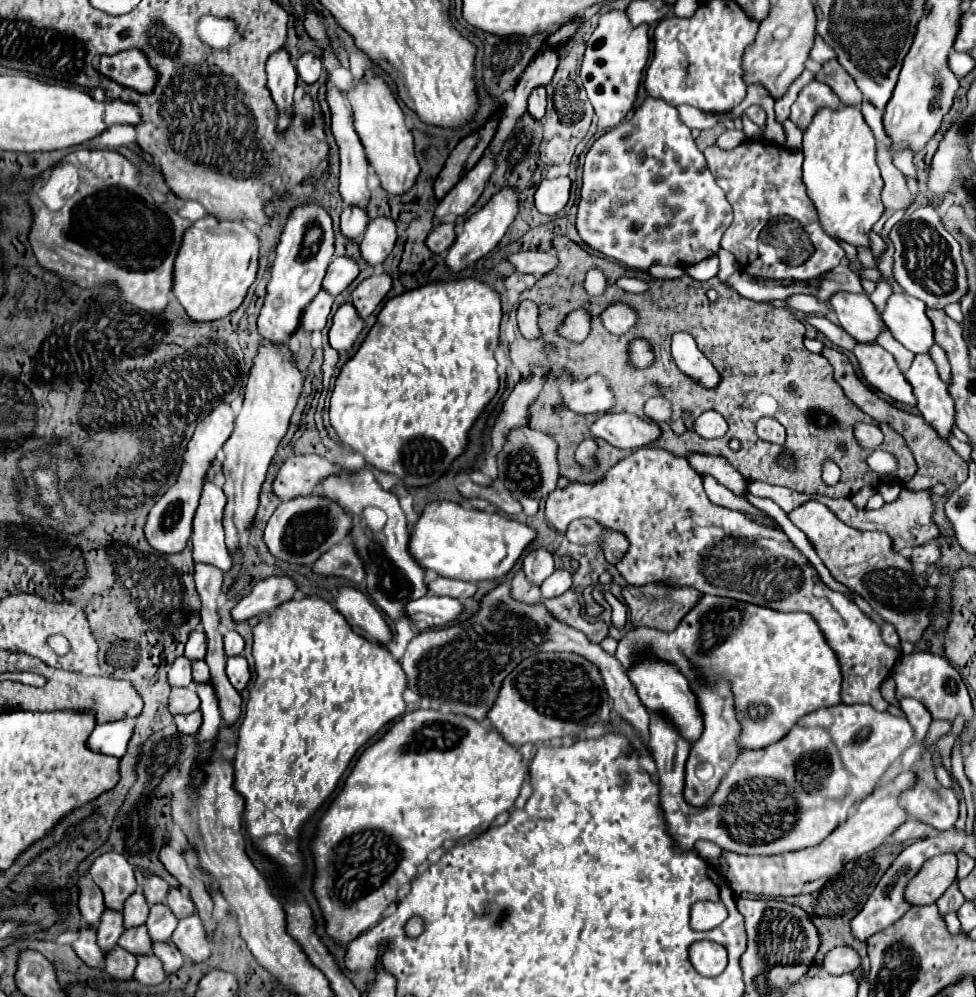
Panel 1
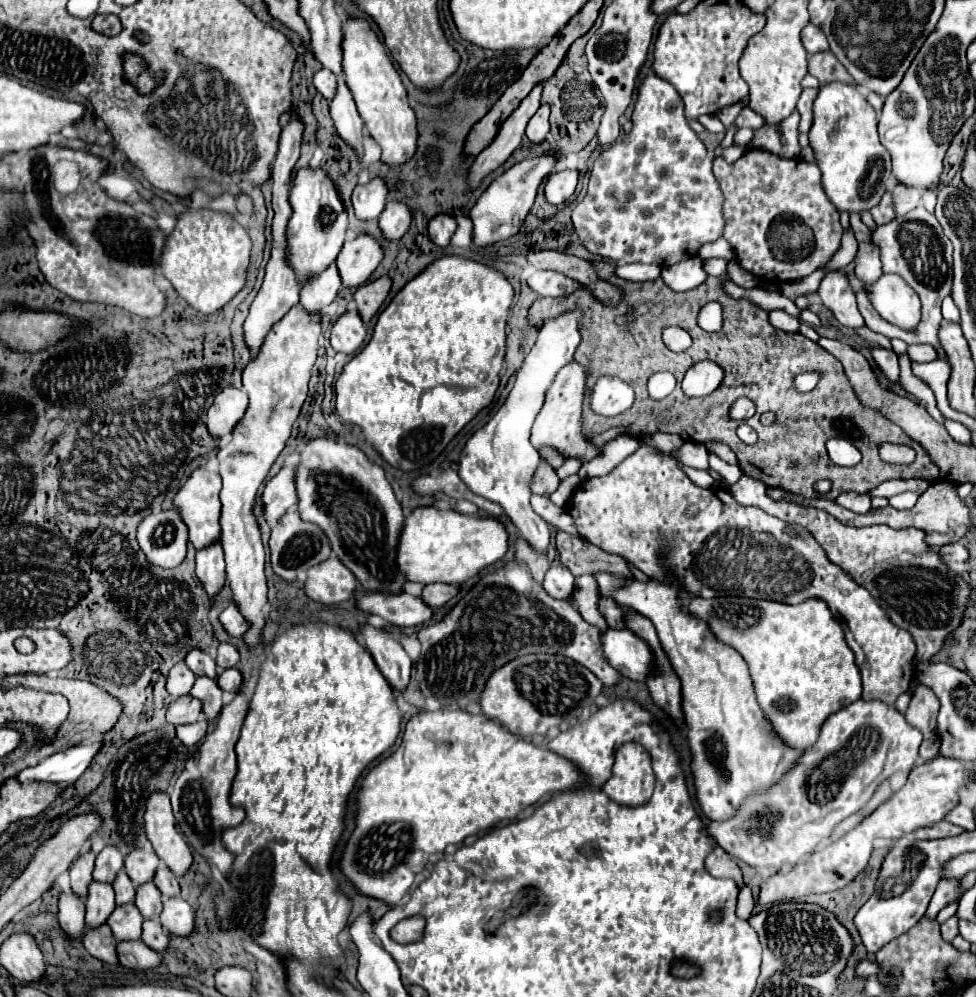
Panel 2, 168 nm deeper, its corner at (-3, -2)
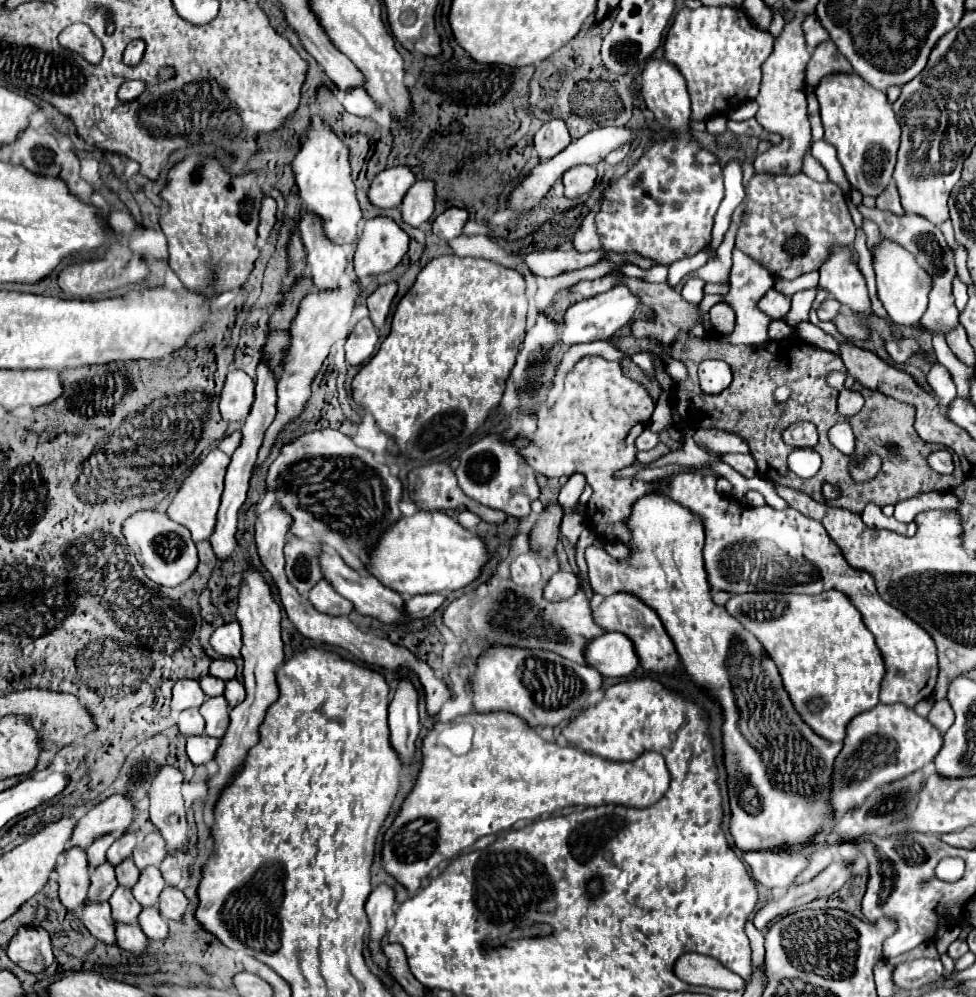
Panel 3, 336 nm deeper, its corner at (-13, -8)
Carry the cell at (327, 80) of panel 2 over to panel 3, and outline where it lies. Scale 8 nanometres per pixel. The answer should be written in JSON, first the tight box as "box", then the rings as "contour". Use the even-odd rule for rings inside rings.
{"box":[343,88,377,116],"contour":[[[363,88],[345,90],[343,92],[343,108],[357,116],[371,116],[377,110],[375,102],[369,96],[365,96]]]}

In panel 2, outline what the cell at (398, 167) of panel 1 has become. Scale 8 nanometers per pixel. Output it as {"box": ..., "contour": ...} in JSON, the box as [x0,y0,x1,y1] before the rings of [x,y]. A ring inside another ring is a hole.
{"box":[343,16,417,164],"contour":[[[351,16],[343,22],[343,76],[347,86],[351,88],[353,100],[357,104],[359,116],[365,122],[369,134],[377,140],[383,148],[383,162],[387,164],[403,164],[407,162],[417,148],[417,128],[415,128],[415,114],[409,108],[405,86],[397,70],[393,68],[385,46],[379,42],[377,34],[373,32],[369,20]]]}

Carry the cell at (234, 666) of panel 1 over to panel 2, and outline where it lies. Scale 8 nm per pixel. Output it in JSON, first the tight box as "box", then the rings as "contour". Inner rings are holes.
{"box":[217,668,241,694],"contour":[[[235,668],[223,670],[223,672],[217,676],[217,684],[219,684],[219,688],[225,690],[225,692],[231,692],[231,694],[239,692],[239,686],[241,686],[241,674],[239,674],[239,670],[235,670]]]}

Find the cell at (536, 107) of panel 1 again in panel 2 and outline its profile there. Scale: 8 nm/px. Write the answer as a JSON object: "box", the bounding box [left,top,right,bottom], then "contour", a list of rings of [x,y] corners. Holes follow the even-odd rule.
{"box":[527,104,549,144],"contour":[[[541,104],[541,108],[533,114],[533,118],[527,124],[527,138],[533,144],[541,144],[549,132],[549,108],[547,104]]]}

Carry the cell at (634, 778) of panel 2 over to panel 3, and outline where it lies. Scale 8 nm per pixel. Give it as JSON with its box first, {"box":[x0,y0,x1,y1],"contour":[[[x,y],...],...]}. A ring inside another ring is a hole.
{"box":[383,712,669,894],"contour":[[[473,712],[467,716],[479,716],[477,720],[471,720],[475,734],[473,746],[467,754],[453,756],[443,744],[437,742],[437,730],[429,730],[429,734],[423,738],[421,770],[417,774],[417,782],[405,796],[391,828],[383,834],[383,870],[401,886],[405,886],[409,894],[415,894],[421,888],[421,882],[431,874],[433,868],[437,868],[437,864],[457,856],[461,850],[469,848],[487,834],[509,830],[519,820],[535,820],[543,812],[553,812],[565,806],[621,804],[631,808],[647,808],[659,802],[669,788],[669,770],[657,752],[643,752],[633,762],[609,762],[595,754],[573,748],[573,744],[569,744],[563,734],[560,736],[562,740],[564,738],[564,744],[560,741],[557,746],[555,742],[545,742],[521,718],[509,712]]]}

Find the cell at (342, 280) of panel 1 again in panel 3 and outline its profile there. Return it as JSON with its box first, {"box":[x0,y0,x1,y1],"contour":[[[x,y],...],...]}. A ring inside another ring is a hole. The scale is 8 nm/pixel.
{"box":[353,218,407,278],"contour":[[[391,218],[367,220],[353,258],[357,276],[369,278],[393,270],[405,256],[407,248],[407,234]]]}

